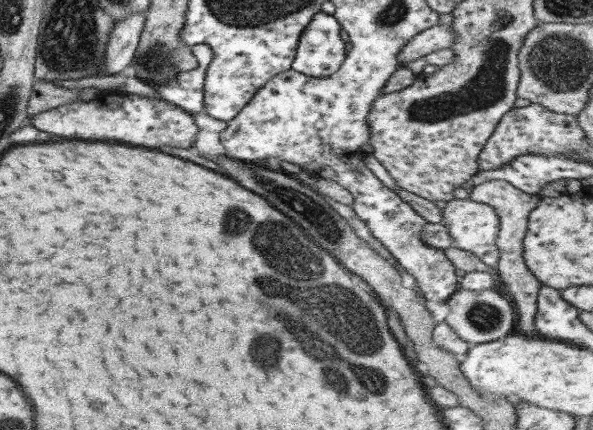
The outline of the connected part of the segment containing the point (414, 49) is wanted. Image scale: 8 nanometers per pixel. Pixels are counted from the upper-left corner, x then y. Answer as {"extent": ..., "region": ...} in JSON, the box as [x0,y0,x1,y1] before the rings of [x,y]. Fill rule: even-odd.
{"extent":[399,24,455,67],"region":[[[451,24],[434,25],[411,38],[399,52],[399,64],[406,67],[406,64],[423,58],[435,50],[450,49],[453,45],[455,34]]]}

